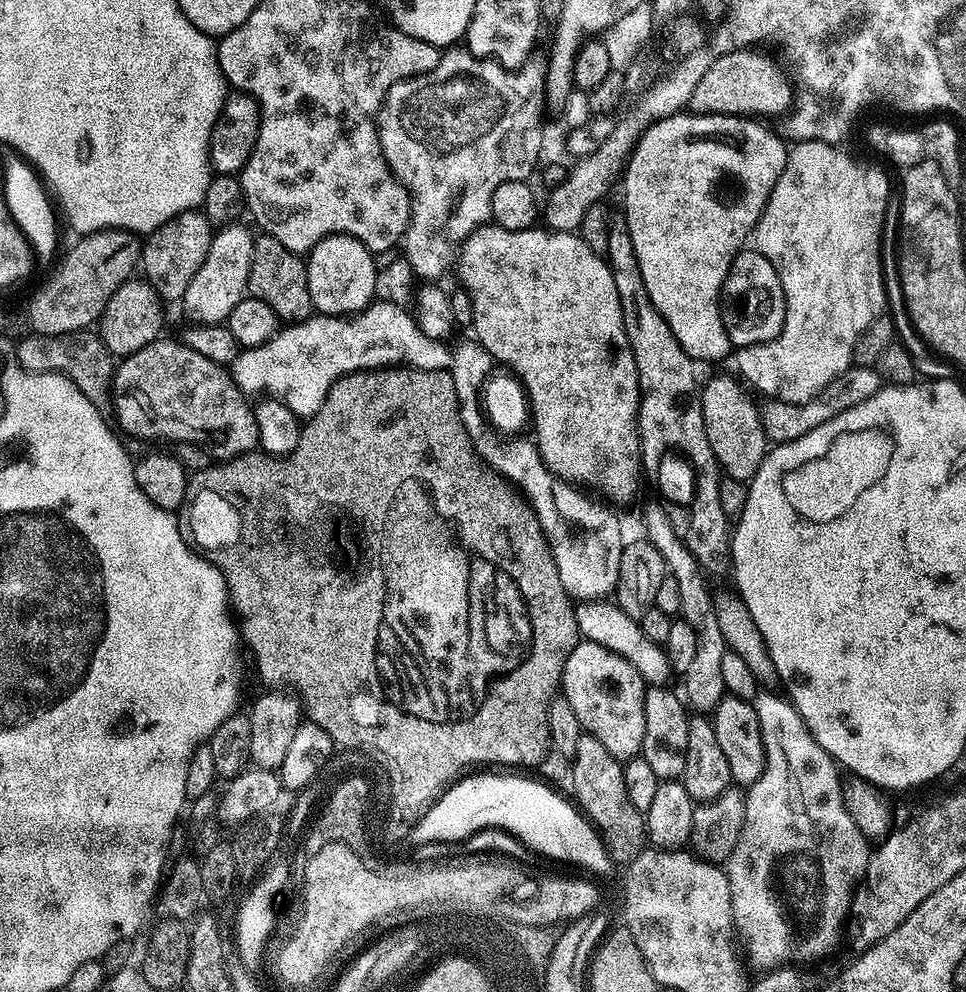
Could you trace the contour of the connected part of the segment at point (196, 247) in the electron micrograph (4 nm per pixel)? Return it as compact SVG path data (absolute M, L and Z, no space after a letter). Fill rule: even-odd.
M203 211L183 212L170 222L166 222L158 230L147 233L142 244L142 276L165 302L183 301L186 286L198 274L202 262L206 262L206 254L212 245L214 225L210 223ZM144 268L144 272L143 272Z

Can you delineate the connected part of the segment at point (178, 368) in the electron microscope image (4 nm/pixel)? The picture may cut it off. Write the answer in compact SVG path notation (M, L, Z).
M161 338L142 346L134 354L123 357L112 373L112 408L116 420L132 436L140 440L173 440L176 444L205 444L212 448L217 461L232 460L247 452L257 451L258 422L253 405L239 386L232 380L232 373L225 365L210 362L210 358L190 350L179 339Z

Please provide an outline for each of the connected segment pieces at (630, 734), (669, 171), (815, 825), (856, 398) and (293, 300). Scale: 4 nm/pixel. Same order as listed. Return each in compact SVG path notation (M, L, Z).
M581 639L566 658L562 694L567 697L581 729L598 738L618 761L632 760L641 755L646 738L646 710L644 709L645 682L618 654L598 646L598 642Z
M677 114L675 116L662 116L657 124L651 124L649 128L640 136L632 155L628 158L628 163L624 166L622 173L622 184L624 180L624 205L622 211L626 218L626 226L630 230L630 242L634 242L634 254L638 258L638 270L642 270L642 282L646 282L646 294L650 294L650 302L666 318L666 326L678 338L682 350L693 362L700 360L724 360L729 359L733 346L730 338L727 337L726 328L720 317L720 291L722 290L723 280L727 278L727 272L730 270L734 258L745 247L744 239L753 235L756 223L760 220L762 210L774 190L774 182L782 174L786 166L789 145L783 139L779 140L770 129L767 123L761 122L756 118L746 116L724 116L724 115L697 115L697 114Z
M760 690L754 701L756 713L758 714L758 722L762 730L762 742L764 743L764 769L758 778L758 782L754 782L747 789L744 829L738 840L738 846L734 846L734 854L730 854L730 858L726 861L730 894L732 895L732 917L735 929L739 933L741 931L743 938L748 940L749 958L754 963L761 964L764 970L771 970L777 966L787 965L789 962L799 961L796 960L799 956L804 960L808 960L814 956L822 956L835 946L840 936L840 926L843 922L845 924L850 914L854 886L861 883L864 871L868 868L868 858L870 855L869 837L864 836L862 830L858 830L854 818L850 818L850 810L846 810L844 784L842 783L842 779L840 780L840 775L842 775L841 769L838 767L836 761L832 759L832 755L826 750L822 750L822 746L818 746L818 742L810 734L806 722L800 717L798 710L793 706L787 695L779 695L775 696L772 692Z
M847 368L834 382L830 382L810 402L801 404L786 404L781 400L769 399L768 405L763 405L762 415L764 417L764 432L768 435L773 445L785 444L791 440L802 438L802 434L810 434L822 422L830 422L838 414L858 406L858 402L866 402L882 387L882 381L875 368Z
M267 234L257 235L254 239L254 258L250 262L248 295L266 302L274 310L277 321L299 322L313 315L308 269L305 261L297 253L286 250L278 238Z

